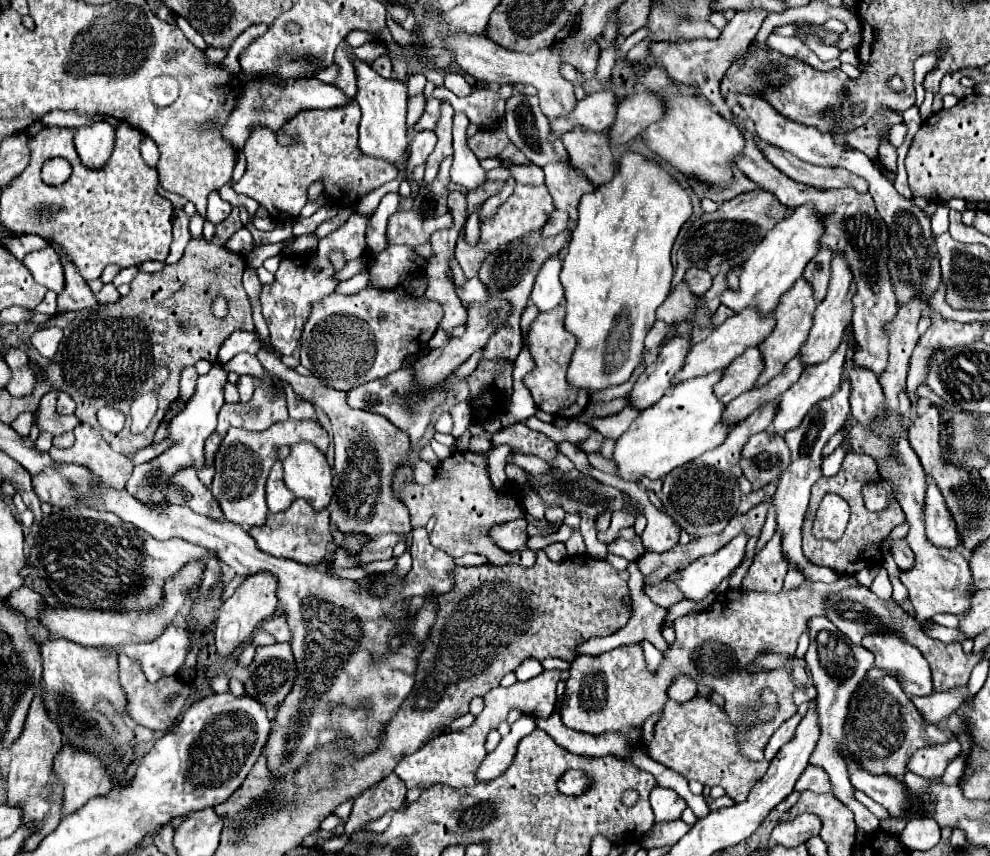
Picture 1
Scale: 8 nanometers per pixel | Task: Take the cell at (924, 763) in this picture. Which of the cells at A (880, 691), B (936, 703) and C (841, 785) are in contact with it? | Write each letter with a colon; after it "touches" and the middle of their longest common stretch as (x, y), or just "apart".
A: touches (923, 747)
B: apart
C: apart

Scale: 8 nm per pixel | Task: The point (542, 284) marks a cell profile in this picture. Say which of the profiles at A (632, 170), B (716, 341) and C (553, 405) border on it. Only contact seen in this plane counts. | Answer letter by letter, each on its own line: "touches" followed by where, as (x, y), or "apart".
A: touches (561, 281)
B: apart
C: touches (551, 310)

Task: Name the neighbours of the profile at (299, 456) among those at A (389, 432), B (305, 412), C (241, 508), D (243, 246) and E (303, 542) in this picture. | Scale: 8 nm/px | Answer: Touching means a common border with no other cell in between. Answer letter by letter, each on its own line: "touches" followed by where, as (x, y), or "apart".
A: touches (333, 488)
B: apart
C: touches (312, 445)
D: apart
E: touches (310, 505)

